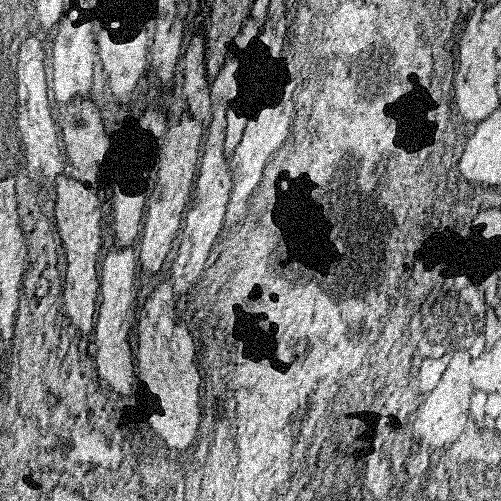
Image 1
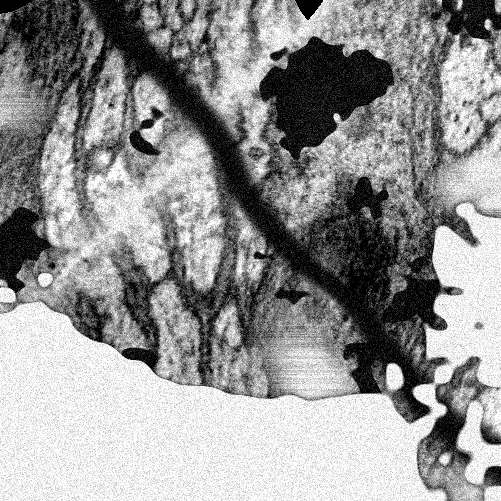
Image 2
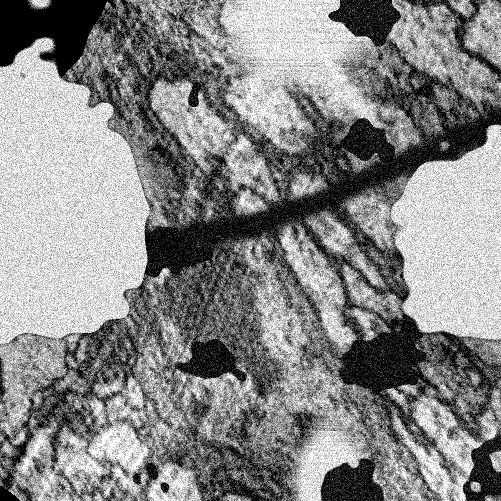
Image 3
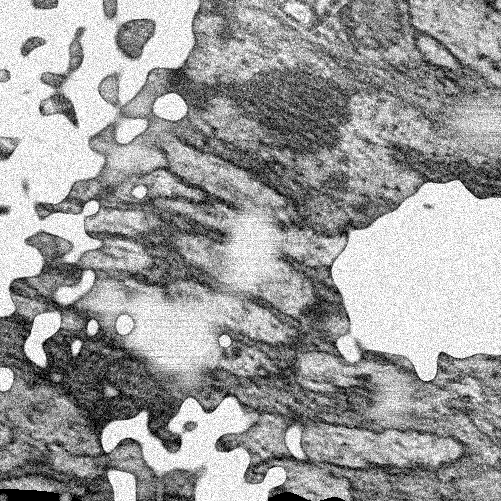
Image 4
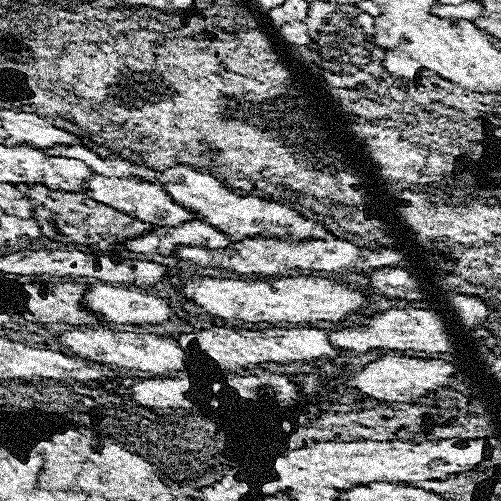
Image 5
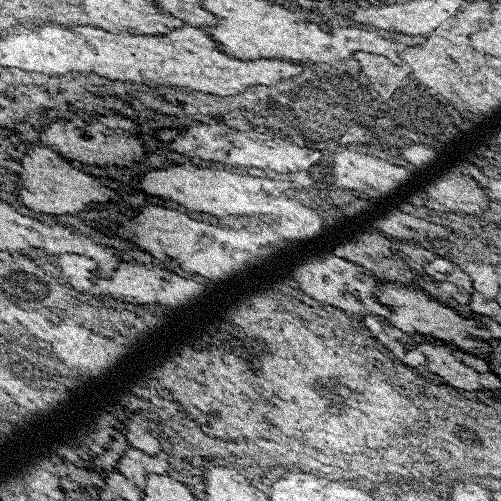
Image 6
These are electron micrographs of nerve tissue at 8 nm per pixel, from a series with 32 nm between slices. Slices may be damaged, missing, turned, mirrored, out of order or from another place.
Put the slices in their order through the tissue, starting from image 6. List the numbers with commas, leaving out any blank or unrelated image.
6, 4, 3, 5, 2, 1

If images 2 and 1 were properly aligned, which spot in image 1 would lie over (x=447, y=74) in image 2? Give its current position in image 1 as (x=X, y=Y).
(x=467, y=44)

